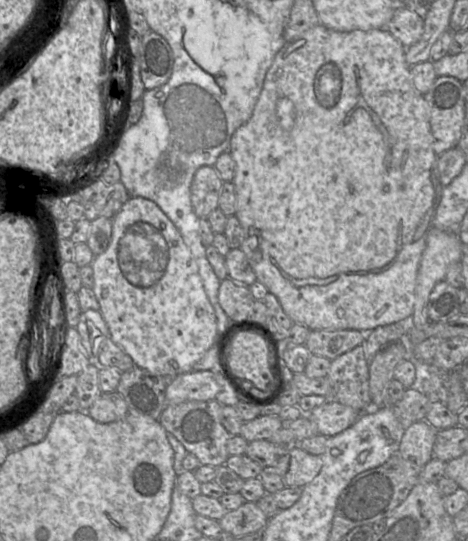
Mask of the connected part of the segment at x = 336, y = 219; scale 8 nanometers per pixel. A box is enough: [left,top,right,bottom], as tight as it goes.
[229,24,443,333]

